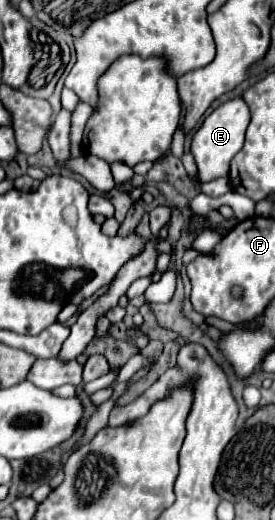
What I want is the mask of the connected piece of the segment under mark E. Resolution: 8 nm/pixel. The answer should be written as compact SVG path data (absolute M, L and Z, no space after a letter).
M230 99L230 101L222 103L216 111L212 111L204 119L204 123L200 125L200 129L194 133L192 145L190 145L190 153L196 159L196 165L198 165L198 171L200 171L200 179L202 181L212 181L212 179L218 179L218 177L226 177L228 175L232 157L244 145L244 135L246 135L248 121L250 121L248 105L242 99Z

